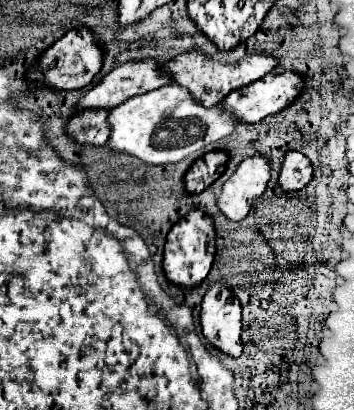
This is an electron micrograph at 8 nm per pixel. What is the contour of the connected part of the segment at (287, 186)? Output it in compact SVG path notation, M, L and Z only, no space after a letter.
M287 152L283 158L283 168L279 176L279 186L285 192L303 190L313 178L313 166L307 156L301 152Z

